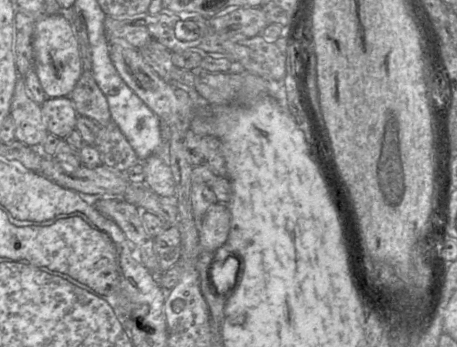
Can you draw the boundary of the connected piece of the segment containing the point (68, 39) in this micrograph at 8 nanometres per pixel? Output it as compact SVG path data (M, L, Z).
M66 12L35 22L33 48L34 70L48 98L70 96L83 71L79 44Z

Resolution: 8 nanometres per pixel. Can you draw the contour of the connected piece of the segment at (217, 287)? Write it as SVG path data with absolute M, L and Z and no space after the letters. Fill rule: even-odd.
M226 243L214 252L210 264L210 285L217 295L228 300L240 281L241 273L242 261Z

